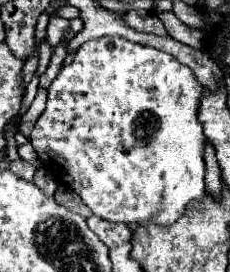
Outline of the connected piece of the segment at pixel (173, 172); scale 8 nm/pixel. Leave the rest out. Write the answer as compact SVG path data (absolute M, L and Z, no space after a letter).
M117 36L93 38L77 50L73 62L69 66L65 66L57 74L57 78L51 82L49 94L47 94L47 108L39 116L39 120L35 122L35 128L29 136L29 142L33 144L35 152L39 154L43 168L49 170L53 176L61 178L67 186L71 186L81 196L81 200L91 208L91 212L95 216L105 218L109 222L135 224L135 226L141 226L147 222L153 222L159 226L169 226L181 218L181 214L189 202L195 202L195 200L203 202L203 198L207 194L205 182L203 182L203 178L205 178L205 158L203 158L205 156L205 136L203 136L203 128L197 120L201 96L203 96L203 86L197 82L191 68L179 64L171 54L131 42L125 38L117 38Z

